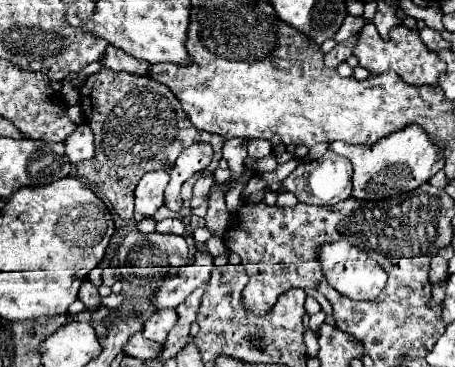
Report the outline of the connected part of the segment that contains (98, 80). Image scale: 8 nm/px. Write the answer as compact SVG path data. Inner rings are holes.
M104 67L98 73L90 75L82 83L80 91L80 107L90 129L94 131L96 155L90 161L80 161L76 165L76 173L104 201L108 201L112 211L122 219L130 221L134 217L134 187L140 177L156 169L170 171L176 157L188 145L198 141L210 143L214 147L214 159L206 171L194 174L182 185L180 195L183 201L191 199L192 187L200 176L213 175L216 171L218 161L222 157L224 139L220 135L196 129L182 111L174 93L166 85L150 77L136 77L124 71L114 73L112 69ZM82 89L90 91L84 93Z

